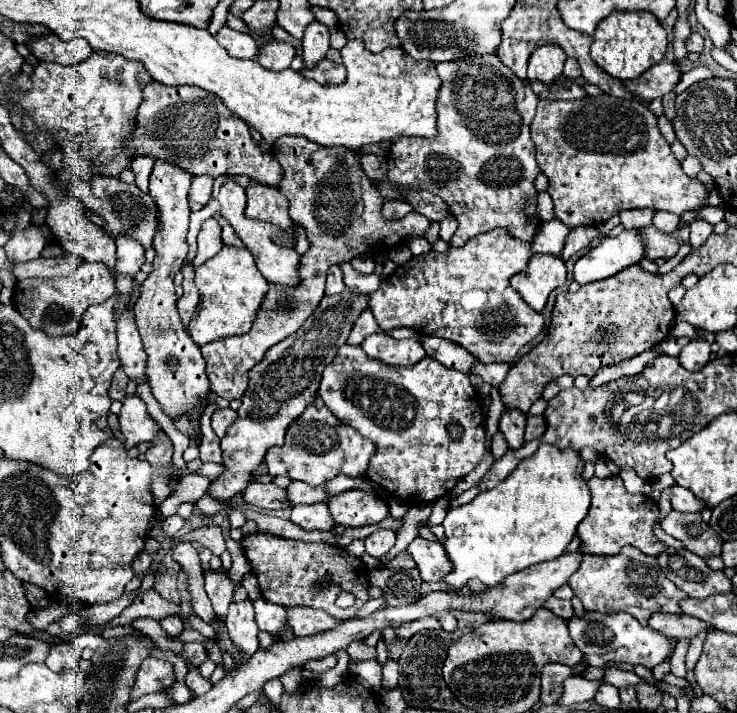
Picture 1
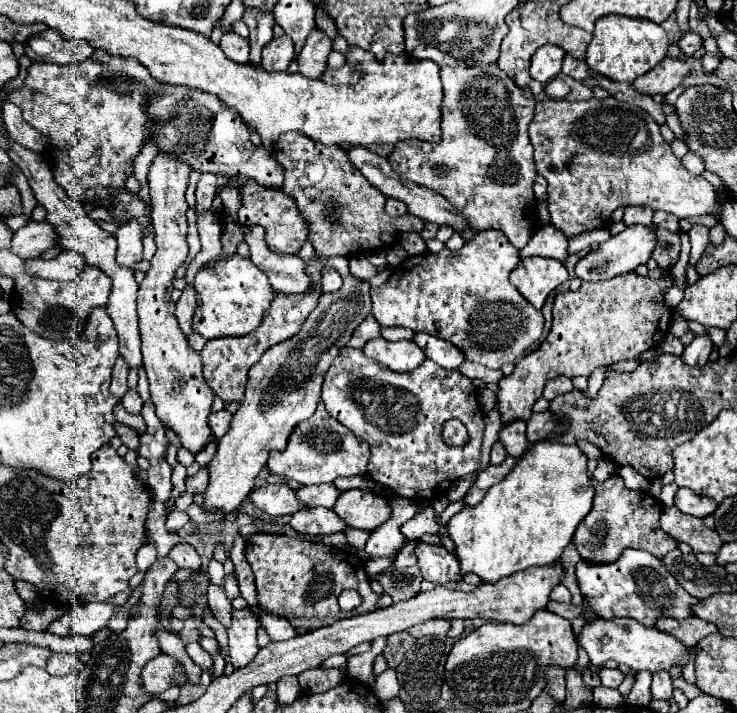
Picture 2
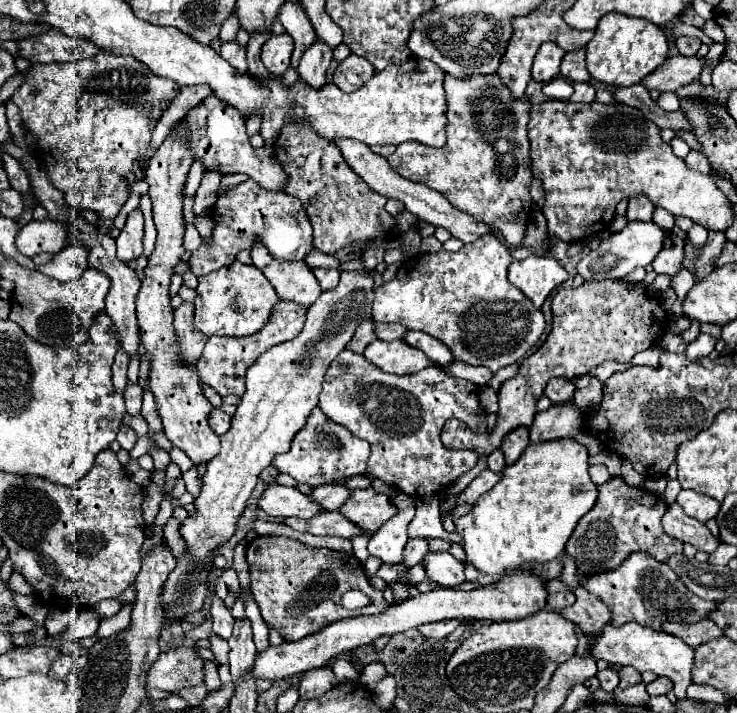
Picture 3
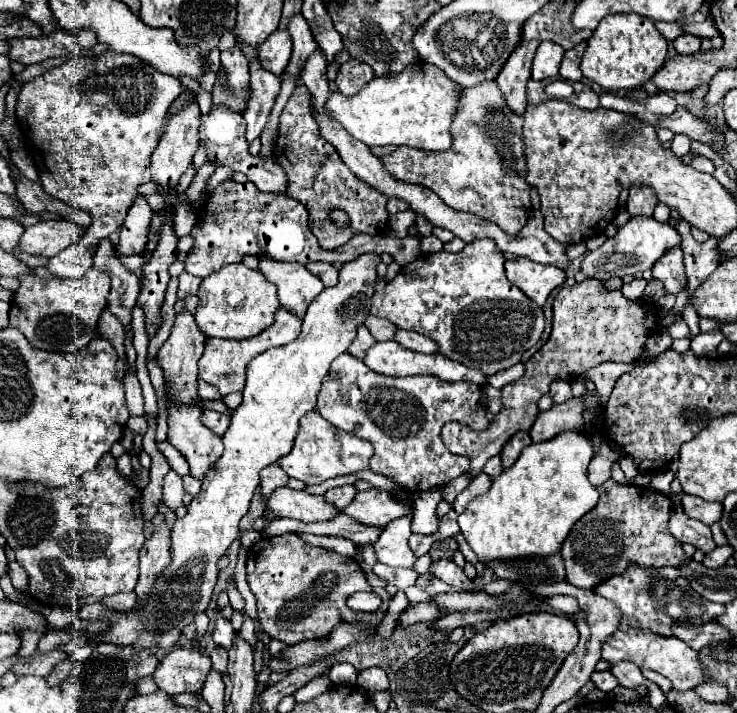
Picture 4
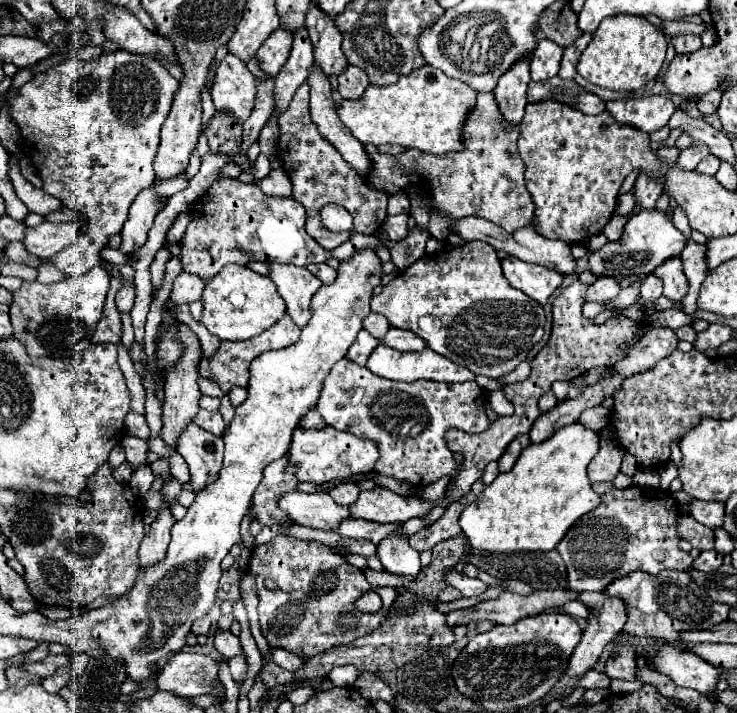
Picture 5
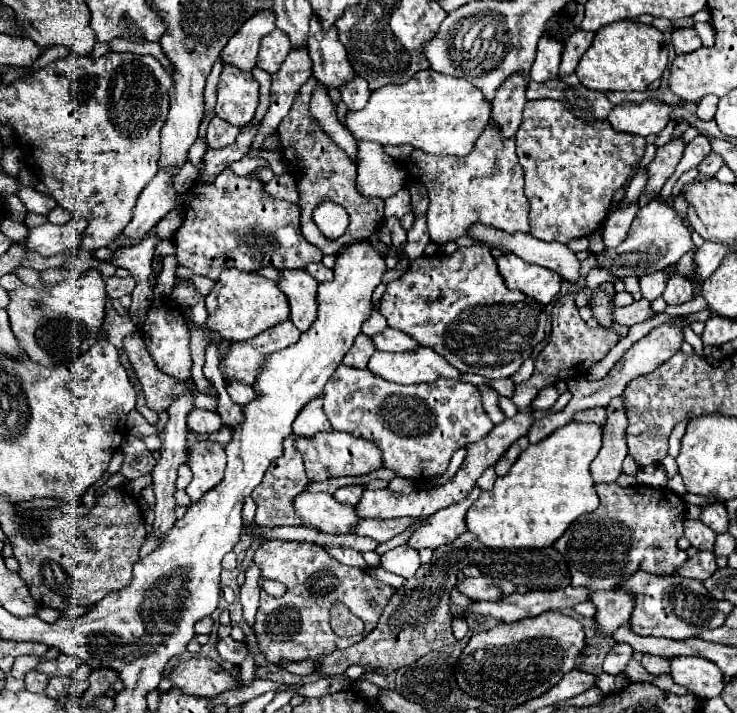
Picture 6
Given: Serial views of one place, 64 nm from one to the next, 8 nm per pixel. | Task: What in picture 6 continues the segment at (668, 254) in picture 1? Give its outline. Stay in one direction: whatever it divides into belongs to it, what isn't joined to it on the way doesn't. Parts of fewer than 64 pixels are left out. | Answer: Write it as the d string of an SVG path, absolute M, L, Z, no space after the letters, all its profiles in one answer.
M674 274L668 282L662 298L666 300L666 304L684 304L684 302L690 302L694 298L694 288L684 276Z

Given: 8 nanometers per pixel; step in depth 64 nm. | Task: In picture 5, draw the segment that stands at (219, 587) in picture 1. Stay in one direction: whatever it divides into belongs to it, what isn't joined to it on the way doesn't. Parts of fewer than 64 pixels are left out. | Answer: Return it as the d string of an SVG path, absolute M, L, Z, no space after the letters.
M216 632L216 636L214 636L214 646L216 646L216 650L226 658L226 660L230 660L232 656L240 656L240 652L242 652L242 646L240 646L240 640L234 636L234 634L230 634L230 632Z

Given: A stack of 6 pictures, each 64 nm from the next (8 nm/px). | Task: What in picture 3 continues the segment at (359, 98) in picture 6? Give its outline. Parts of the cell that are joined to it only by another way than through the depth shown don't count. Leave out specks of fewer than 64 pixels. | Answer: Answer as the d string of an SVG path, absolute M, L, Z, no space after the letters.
M350 54L336 68L336 86L340 86L344 92L354 92L356 88L362 88L362 84L372 78L372 72L374 72L374 66L368 60L356 54Z

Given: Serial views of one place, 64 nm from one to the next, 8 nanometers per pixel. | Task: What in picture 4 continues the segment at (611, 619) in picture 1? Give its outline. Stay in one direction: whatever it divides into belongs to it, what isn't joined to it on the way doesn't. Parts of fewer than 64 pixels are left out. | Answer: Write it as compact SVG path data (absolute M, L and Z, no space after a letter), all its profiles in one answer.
M632 628L632 630L626 630L626 632L618 630L614 636L610 636L604 642L602 658L606 662L630 660L630 662L634 662L638 666L646 666L646 668L666 676L672 682L674 690L680 690L680 692L692 690L698 684L706 682L706 672L704 672L704 666L702 666L696 650L692 650L688 644L684 644L678 638L664 638L664 636L658 636L658 634L640 630L640 628Z

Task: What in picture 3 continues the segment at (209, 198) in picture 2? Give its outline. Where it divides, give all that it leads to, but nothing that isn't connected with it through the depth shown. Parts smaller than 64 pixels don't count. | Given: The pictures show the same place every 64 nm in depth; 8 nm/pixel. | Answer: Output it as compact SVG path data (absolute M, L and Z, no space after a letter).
M204 172L204 178L200 182L200 188L194 196L194 214L200 216L208 213L218 198L218 188L222 180L222 172Z

